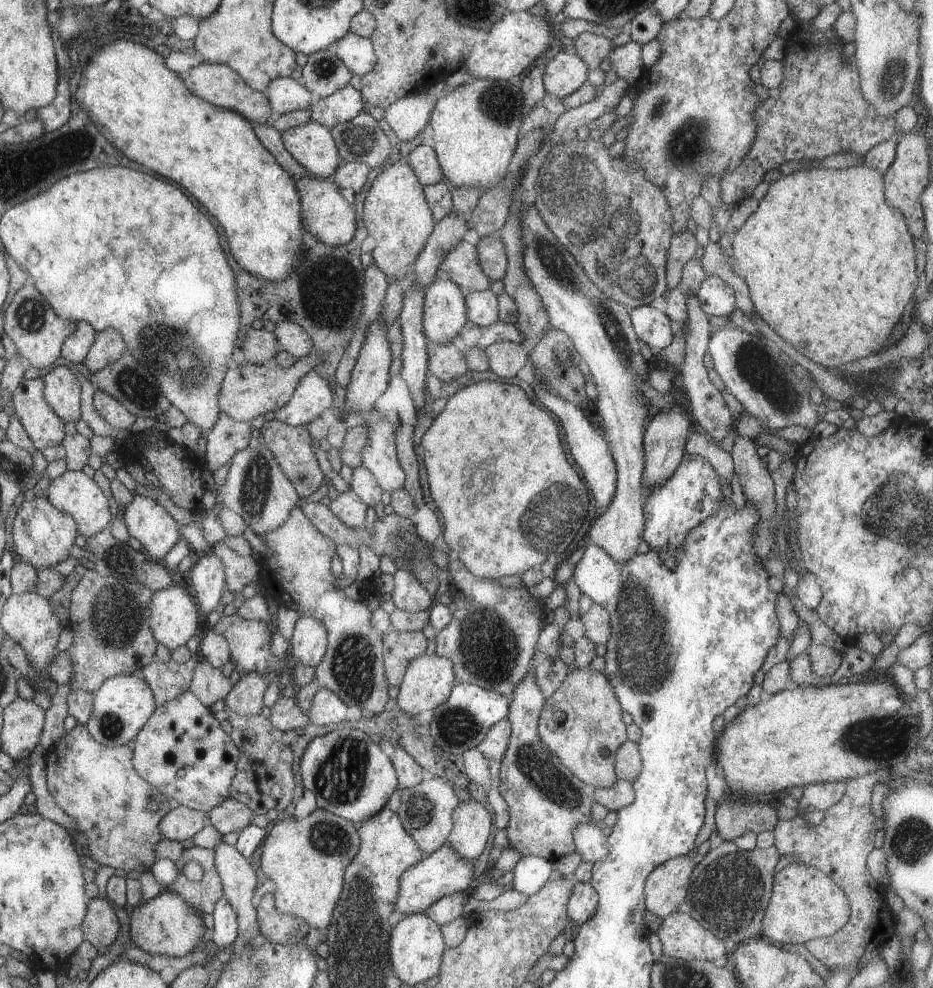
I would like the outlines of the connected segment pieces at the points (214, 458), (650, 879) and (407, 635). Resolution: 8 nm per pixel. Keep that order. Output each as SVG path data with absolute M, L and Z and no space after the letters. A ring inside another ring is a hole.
M220 414L219 421L204 436L206 439L206 462L214 473L231 462L236 452L253 444L251 422L236 422L228 414Z
M688 855L658 866L646 879L645 908L662 919L679 911L680 904L687 899L695 866Z
M388 631L382 636L382 656L385 676L389 686L402 683L408 662L426 654L428 640L422 631L397 632Z

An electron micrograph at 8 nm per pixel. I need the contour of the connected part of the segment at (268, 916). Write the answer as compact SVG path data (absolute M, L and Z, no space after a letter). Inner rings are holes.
M273 893L261 896L256 913L260 933L268 942L296 944L298 941L305 940L309 934L310 924L307 924L302 918L278 912Z

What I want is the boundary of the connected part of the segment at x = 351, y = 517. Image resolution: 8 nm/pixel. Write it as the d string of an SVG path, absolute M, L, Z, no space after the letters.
M352 490L338 494L335 500L325 501L330 511L350 528L361 529L365 527L365 518L368 507Z

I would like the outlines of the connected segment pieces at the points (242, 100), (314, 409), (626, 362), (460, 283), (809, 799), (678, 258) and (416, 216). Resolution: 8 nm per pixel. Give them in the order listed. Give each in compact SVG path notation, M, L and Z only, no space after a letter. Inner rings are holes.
M203 61L198 66L190 68L190 71L184 72L181 76L183 82L190 92L204 99L213 106L223 107L230 111L238 111L243 118L248 118L250 122L255 124L265 124L271 115L271 102L268 102L267 96L256 91L231 67L211 64Z
M311 371L300 378L291 402L274 413L276 419L288 426L305 426L314 418L318 418L324 410L332 408L332 404L334 404L334 392L328 380L320 378L318 371Z
M526 206L522 212L522 244L524 244L524 269L540 296L544 310L548 316L549 324L554 329L564 332L578 353L581 360L586 362L590 369L590 379L597 387L596 412L602 418L600 430L609 446L610 454L616 464L616 491L614 498L604 514L596 518L592 528L588 532L588 543L600 546L604 552L614 558L616 562L627 562L636 555L640 543L643 541L642 534L645 530L644 518L644 444L643 436L648 422L649 401L648 398L638 391L639 383L648 382L650 370L648 362L640 353L642 342L638 339L631 324L630 310L612 298L606 298L604 292L588 278L588 274L574 259L574 256L564 248L555 238L542 216L534 206Z
M460 240L460 244L456 244L456 247L446 254L440 270L450 274L451 282L460 288L463 295L489 290L492 284L482 272L476 247L466 240Z
M820 782L808 784L803 787L804 795L800 798L798 816L804 818L804 811L800 808L812 806L817 810L826 811L834 804L842 800L846 792L846 783L839 782Z
M688 229L672 236L671 246L667 253L667 288L679 287L686 264L695 258L696 246L698 242Z
M406 160L386 164L383 172L376 176L364 201L362 221L367 230L366 235L376 241L371 252L374 264L386 274L388 281L410 280L412 266L434 231L436 221L428 207L422 184Z

